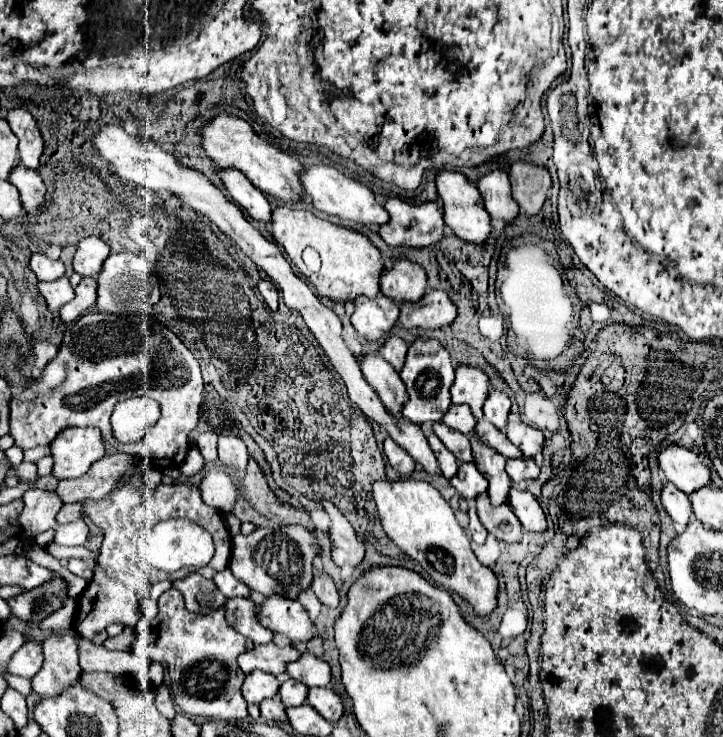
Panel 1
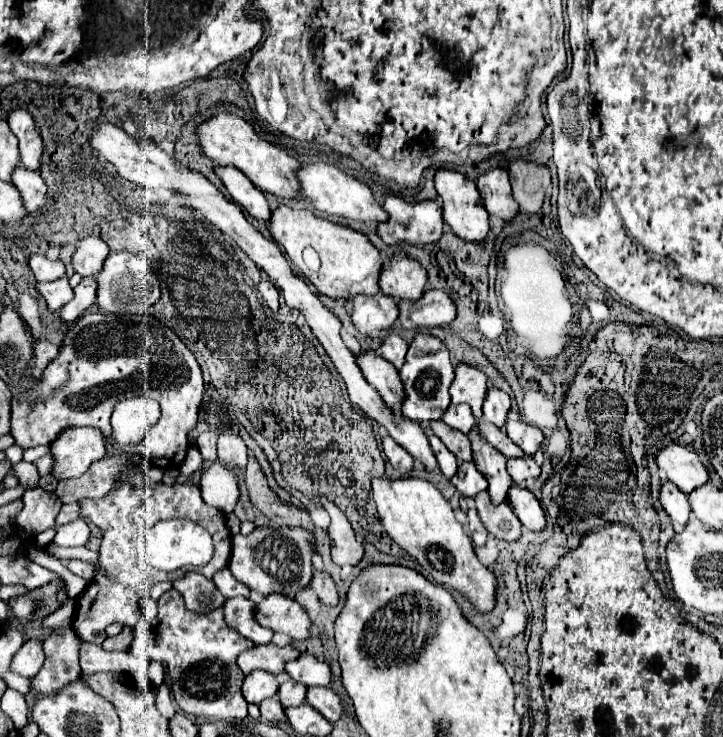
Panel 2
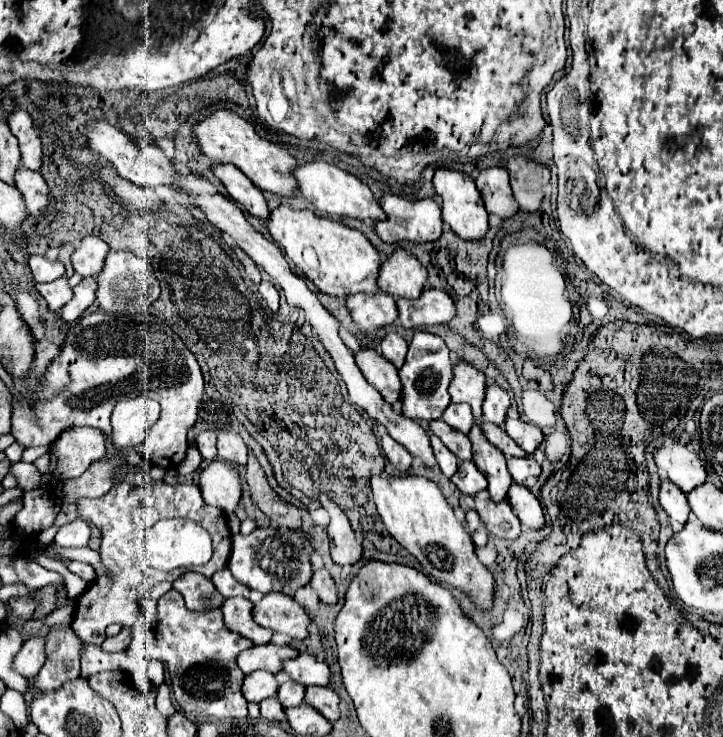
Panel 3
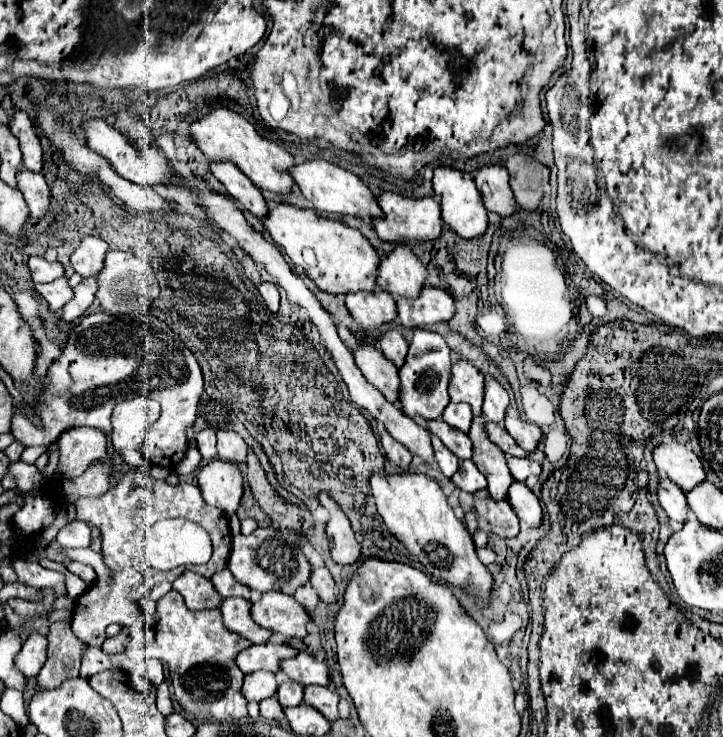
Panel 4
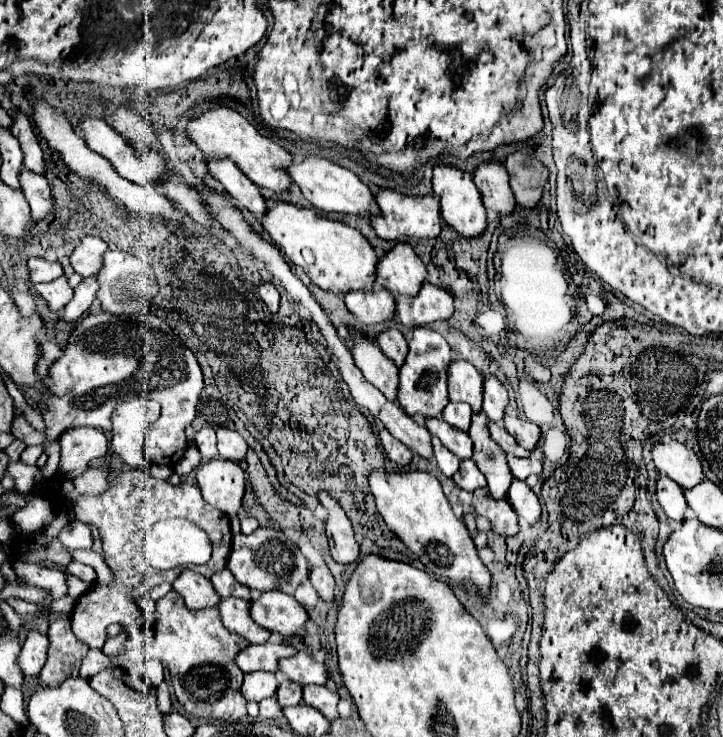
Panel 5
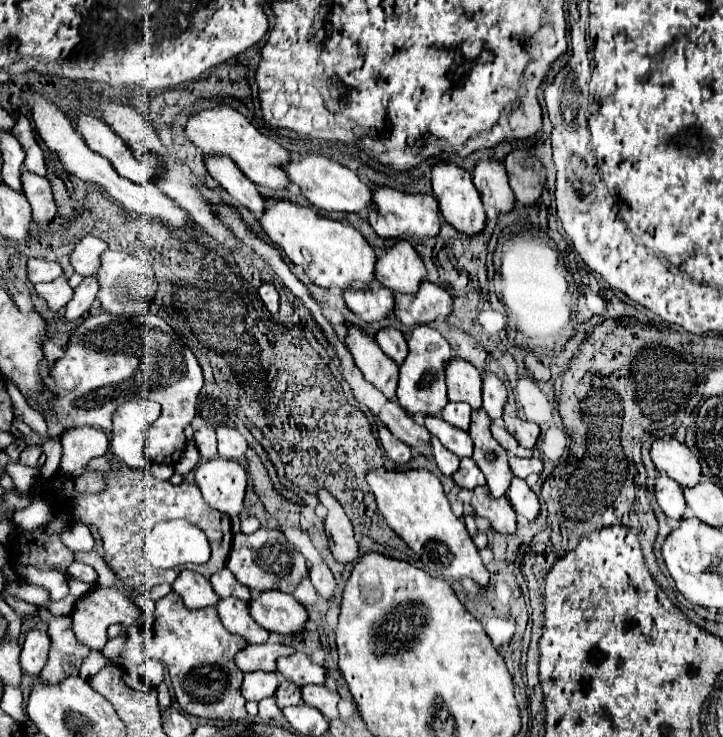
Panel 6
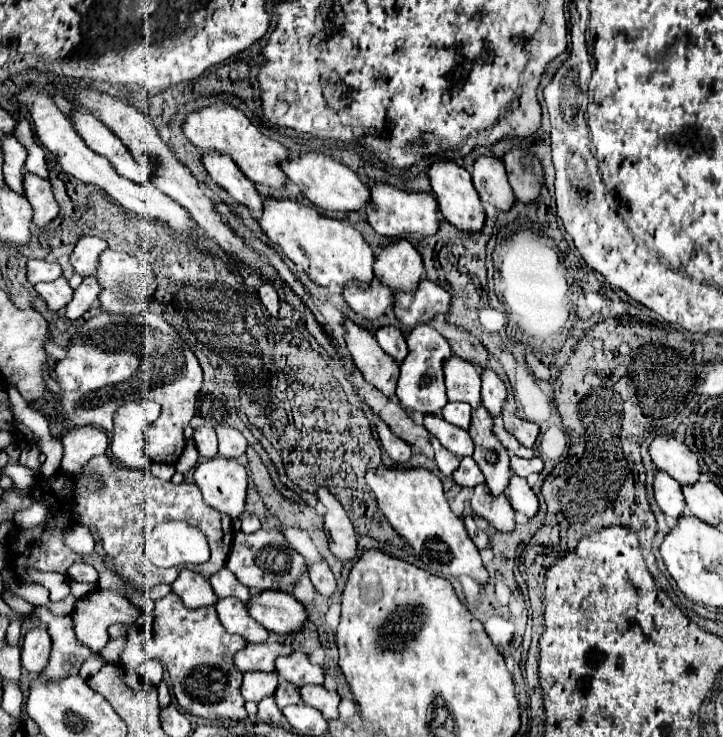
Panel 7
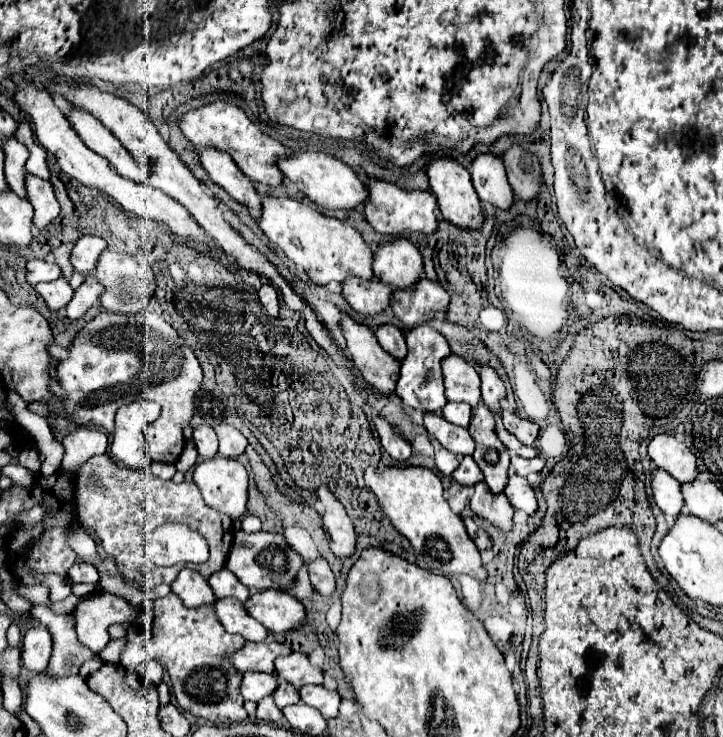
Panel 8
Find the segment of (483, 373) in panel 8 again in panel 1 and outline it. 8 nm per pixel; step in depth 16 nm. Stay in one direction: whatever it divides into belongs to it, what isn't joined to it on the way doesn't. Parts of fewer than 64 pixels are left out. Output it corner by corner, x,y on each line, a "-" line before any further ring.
492,390
486,404
484,404
484,418
490,420
496,428
504,430
510,414
510,398
504,392

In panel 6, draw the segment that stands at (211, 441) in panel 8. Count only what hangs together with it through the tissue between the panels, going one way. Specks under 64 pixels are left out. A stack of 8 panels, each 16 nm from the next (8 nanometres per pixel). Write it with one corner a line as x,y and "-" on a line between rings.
204,426
194,434
196,448
200,450
202,460
212,460
216,458
216,432
212,426

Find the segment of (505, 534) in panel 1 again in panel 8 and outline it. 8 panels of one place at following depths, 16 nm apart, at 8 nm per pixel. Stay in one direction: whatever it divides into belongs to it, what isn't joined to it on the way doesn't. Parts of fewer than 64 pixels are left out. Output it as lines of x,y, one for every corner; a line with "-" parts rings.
476,484
474,486
474,496
470,500
472,512
490,524
494,524
500,530
512,530
514,526
514,508
510,506
506,494
494,496
486,484

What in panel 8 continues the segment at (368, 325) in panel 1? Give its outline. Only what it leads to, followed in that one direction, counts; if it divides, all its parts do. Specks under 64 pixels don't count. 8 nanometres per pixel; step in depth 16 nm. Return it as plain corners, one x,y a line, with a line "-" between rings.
346,280
342,290
346,302
364,318
374,318
382,314
386,308
390,308
392,300
392,288
382,284
380,280

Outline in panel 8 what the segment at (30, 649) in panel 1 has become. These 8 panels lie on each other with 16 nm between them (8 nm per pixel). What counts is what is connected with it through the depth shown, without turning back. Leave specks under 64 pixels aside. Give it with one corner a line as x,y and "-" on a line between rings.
30,628
24,634
24,646
22,646
22,666
34,674
44,672
52,652
52,636
46,628

